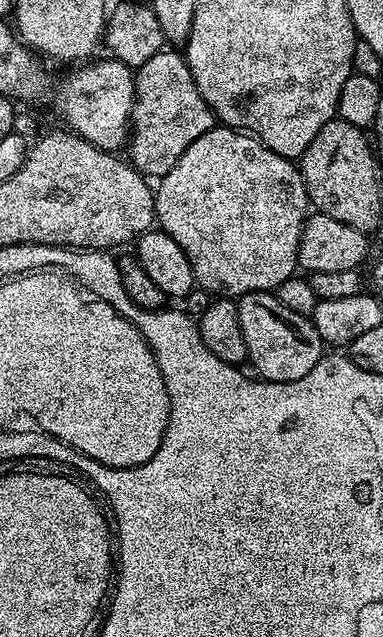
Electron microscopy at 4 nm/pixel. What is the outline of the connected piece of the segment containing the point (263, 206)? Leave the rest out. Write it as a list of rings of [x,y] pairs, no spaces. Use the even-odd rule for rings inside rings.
[[[223,124],[217,125],[210,132],[198,136],[198,140],[194,140],[194,144],[190,144],[190,148],[186,148],[186,152],[182,152],[178,164],[174,164],[174,168],[170,168],[170,172],[166,172],[163,178],[159,179],[154,193],[156,196],[156,222],[159,229],[165,230],[178,243],[178,248],[182,248],[182,252],[186,252],[186,260],[190,260],[190,268],[196,277],[196,286],[208,291],[210,295],[235,300],[244,294],[259,290],[272,292],[282,284],[282,280],[293,277],[297,273],[298,244],[302,236],[304,220],[310,213],[308,193],[300,175],[299,165],[293,159],[278,156],[278,152],[265,146],[259,138],[247,132],[231,129]]]

